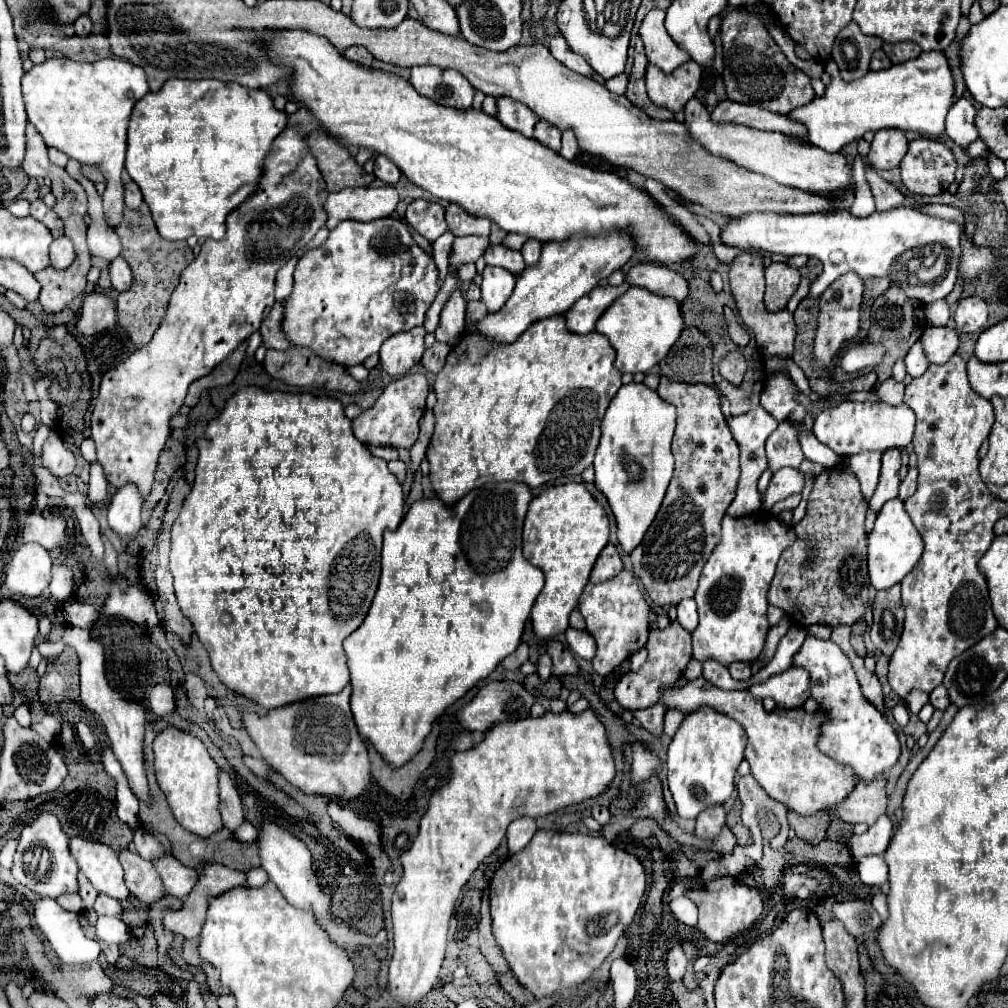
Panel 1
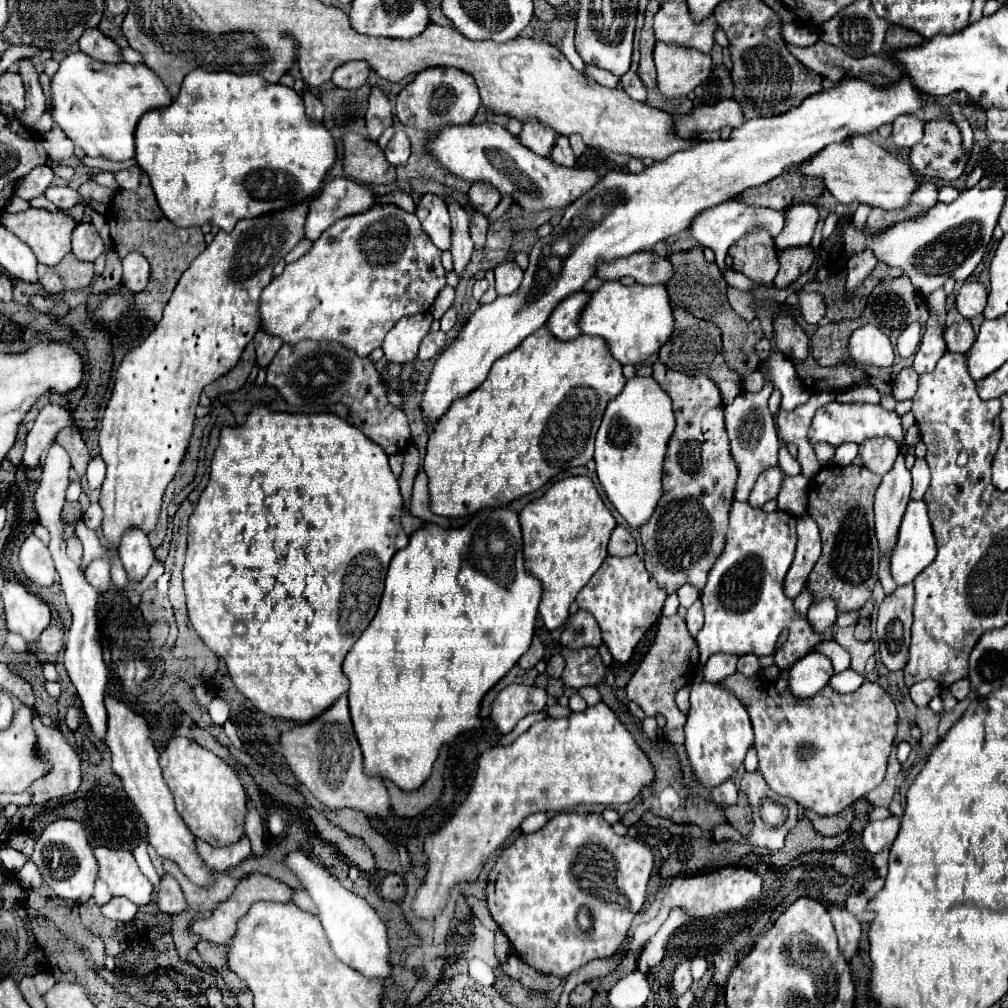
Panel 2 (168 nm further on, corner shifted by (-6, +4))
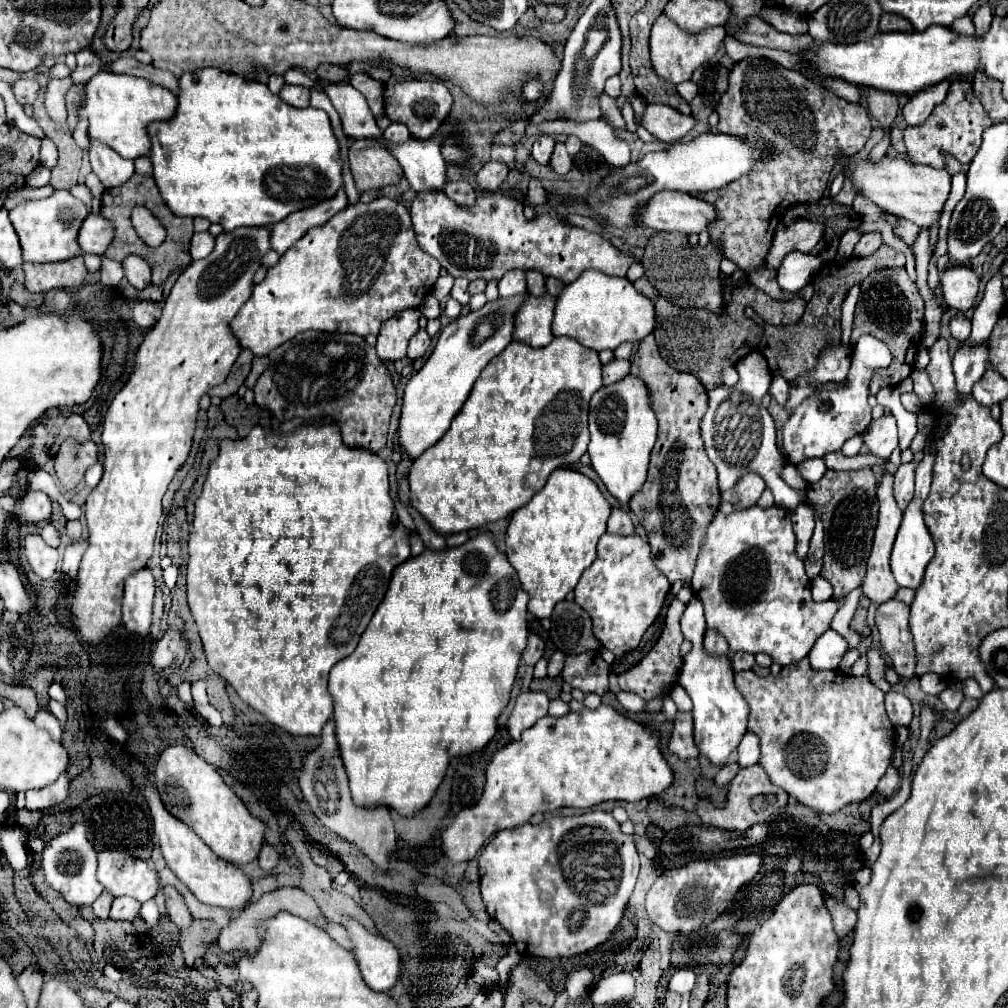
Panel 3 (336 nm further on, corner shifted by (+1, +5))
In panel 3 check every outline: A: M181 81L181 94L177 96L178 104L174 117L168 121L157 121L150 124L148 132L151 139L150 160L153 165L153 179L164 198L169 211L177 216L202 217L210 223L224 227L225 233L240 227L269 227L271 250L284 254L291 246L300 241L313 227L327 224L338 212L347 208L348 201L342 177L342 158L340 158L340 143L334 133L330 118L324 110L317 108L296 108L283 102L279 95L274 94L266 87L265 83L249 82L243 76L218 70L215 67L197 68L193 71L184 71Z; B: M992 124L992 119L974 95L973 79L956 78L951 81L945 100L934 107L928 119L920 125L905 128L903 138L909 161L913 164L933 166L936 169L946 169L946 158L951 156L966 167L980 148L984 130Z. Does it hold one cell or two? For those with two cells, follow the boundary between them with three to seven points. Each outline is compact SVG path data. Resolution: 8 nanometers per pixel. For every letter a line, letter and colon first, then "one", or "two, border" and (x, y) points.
A: two, border (342, 191), (338, 191), (333, 196), (309, 207), (293, 211), (268, 226)
B: one

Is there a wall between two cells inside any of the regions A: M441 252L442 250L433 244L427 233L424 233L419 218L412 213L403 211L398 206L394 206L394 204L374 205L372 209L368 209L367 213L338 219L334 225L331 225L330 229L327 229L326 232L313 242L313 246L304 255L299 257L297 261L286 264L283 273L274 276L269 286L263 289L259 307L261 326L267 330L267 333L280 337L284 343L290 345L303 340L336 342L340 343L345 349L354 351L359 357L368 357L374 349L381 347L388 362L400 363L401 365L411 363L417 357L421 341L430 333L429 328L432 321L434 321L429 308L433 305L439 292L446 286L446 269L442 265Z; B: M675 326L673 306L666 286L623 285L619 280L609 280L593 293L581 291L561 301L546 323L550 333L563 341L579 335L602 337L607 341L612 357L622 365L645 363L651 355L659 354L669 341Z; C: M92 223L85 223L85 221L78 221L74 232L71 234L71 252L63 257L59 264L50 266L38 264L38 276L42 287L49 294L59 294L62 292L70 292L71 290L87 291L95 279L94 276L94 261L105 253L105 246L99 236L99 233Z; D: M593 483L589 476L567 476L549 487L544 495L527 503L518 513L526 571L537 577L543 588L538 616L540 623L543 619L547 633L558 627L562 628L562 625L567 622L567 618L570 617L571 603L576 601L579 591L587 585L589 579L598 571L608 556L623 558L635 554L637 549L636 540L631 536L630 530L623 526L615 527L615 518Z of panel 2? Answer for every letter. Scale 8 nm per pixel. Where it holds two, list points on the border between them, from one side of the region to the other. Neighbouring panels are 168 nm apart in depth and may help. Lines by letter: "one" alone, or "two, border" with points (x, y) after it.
A: two, border (428, 312), (403, 316), (386, 333), (382, 340), (382, 347)
B: two, border (592, 293), (578, 320), (578, 327), (582, 333)
C: two, border (70, 253), (80, 260), (93, 262)
D: two, border (616, 527), (610, 533), (607, 541), (608, 555)

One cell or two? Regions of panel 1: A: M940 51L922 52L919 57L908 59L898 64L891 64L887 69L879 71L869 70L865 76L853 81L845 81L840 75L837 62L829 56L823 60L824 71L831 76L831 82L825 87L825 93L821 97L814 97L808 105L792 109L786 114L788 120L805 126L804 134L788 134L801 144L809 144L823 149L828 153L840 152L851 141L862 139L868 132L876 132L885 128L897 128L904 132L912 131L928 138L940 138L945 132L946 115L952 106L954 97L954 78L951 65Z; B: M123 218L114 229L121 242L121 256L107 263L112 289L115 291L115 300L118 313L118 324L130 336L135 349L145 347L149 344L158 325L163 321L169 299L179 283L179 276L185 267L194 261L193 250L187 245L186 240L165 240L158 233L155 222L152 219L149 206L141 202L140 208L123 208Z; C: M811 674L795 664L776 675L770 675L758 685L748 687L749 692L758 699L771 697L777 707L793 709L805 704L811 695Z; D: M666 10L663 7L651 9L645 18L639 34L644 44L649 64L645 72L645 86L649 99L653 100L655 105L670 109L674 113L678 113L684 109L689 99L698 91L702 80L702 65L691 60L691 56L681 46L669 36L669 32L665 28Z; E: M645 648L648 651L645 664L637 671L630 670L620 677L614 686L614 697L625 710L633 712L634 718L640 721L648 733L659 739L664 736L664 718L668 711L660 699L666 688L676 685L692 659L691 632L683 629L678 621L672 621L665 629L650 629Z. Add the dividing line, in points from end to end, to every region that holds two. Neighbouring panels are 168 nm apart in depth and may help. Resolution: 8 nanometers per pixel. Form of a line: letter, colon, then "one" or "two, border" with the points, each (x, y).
A: one
B: two, border (121, 256), (130, 268), (133, 280), (130, 288), (116, 293)
C: one
D: two, border (690, 60), (679, 64), (671, 72), (666, 72), (656, 64), (649, 64)
E: two, border (659, 700), (649, 706), (632, 711)

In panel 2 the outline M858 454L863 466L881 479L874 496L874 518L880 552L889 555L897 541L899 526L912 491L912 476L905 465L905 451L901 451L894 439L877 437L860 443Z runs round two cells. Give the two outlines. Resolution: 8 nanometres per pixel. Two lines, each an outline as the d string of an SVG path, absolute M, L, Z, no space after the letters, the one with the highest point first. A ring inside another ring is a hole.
M877 437L859 444L858 454L863 466L870 469L880 479L885 476L895 464L901 449L894 439Z
M905 451L895 459L891 470L880 480L874 496L876 537L881 553L889 555L897 541L903 514L910 500L912 476L905 465Z

